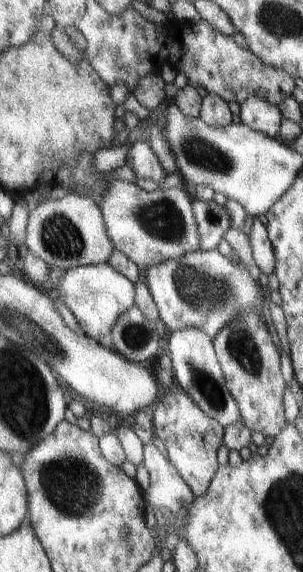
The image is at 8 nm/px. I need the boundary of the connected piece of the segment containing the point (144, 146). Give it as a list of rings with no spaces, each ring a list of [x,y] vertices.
[[[138,139],[133,145],[130,145],[127,163],[128,167],[136,172],[139,179],[142,178],[162,183],[168,175],[162,162],[154,153],[151,141]]]

